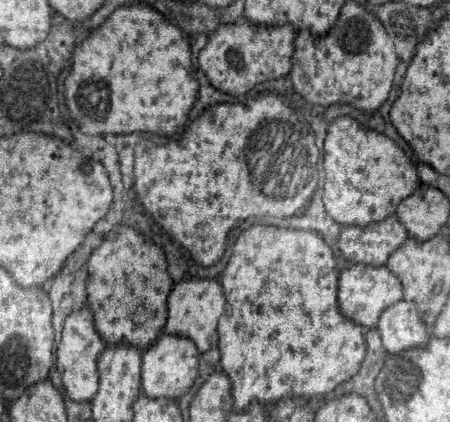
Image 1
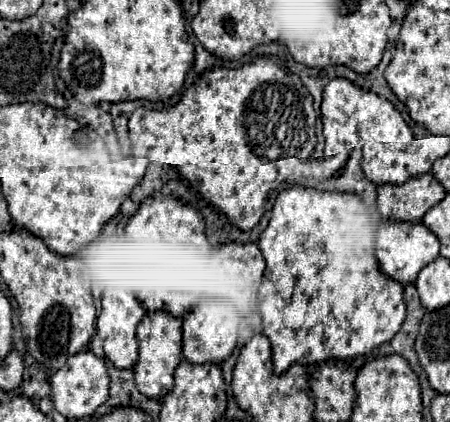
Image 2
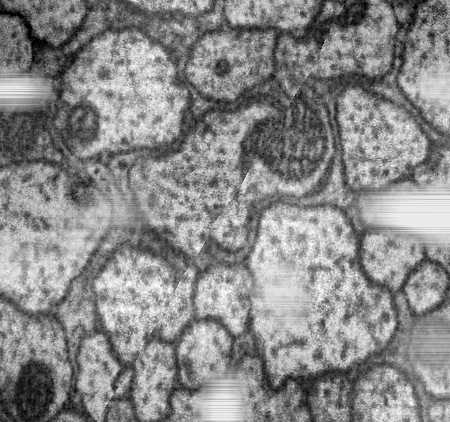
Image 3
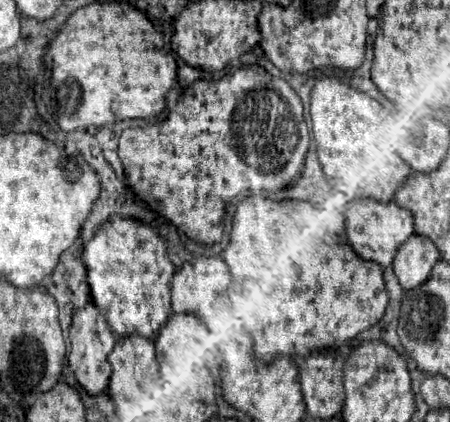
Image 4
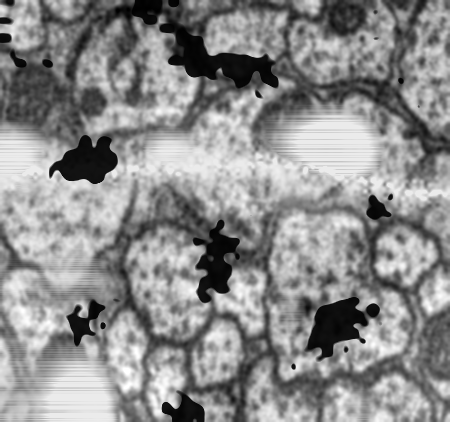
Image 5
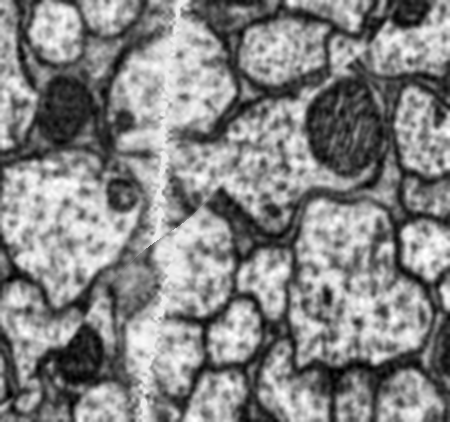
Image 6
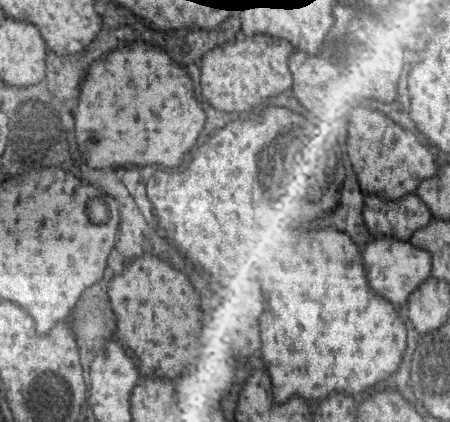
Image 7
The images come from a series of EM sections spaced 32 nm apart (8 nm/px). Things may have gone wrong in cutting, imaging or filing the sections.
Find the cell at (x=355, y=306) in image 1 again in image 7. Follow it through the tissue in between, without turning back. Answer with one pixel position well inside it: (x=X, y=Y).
(x=394, y=268)

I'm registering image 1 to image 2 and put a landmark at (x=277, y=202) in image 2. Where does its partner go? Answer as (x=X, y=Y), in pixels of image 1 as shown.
(x=240, y=238)

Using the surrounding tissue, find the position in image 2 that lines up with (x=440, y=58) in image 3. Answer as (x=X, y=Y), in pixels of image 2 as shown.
(x=430, y=55)

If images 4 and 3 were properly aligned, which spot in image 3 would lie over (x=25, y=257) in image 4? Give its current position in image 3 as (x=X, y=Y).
(x=34, y=282)

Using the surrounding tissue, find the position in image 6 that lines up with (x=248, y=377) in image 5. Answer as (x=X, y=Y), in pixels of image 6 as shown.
(x=264, y=361)

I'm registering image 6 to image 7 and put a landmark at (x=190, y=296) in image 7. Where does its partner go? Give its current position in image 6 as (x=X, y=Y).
(x=229, y=239)

